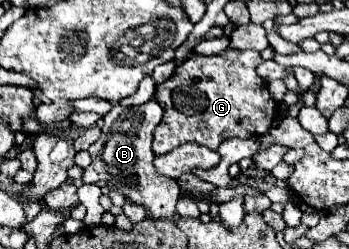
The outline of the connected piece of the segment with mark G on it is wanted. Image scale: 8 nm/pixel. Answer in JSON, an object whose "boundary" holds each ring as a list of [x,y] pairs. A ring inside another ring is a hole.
{"boundary":[[[223,50],[209,58],[193,54],[167,82],[157,84],[155,98],[165,114],[154,131],[154,154],[167,154],[183,142],[195,142],[217,150],[227,138],[263,136],[273,126],[279,104],[269,94],[267,82],[255,70],[261,62],[263,58],[255,50]]]}

